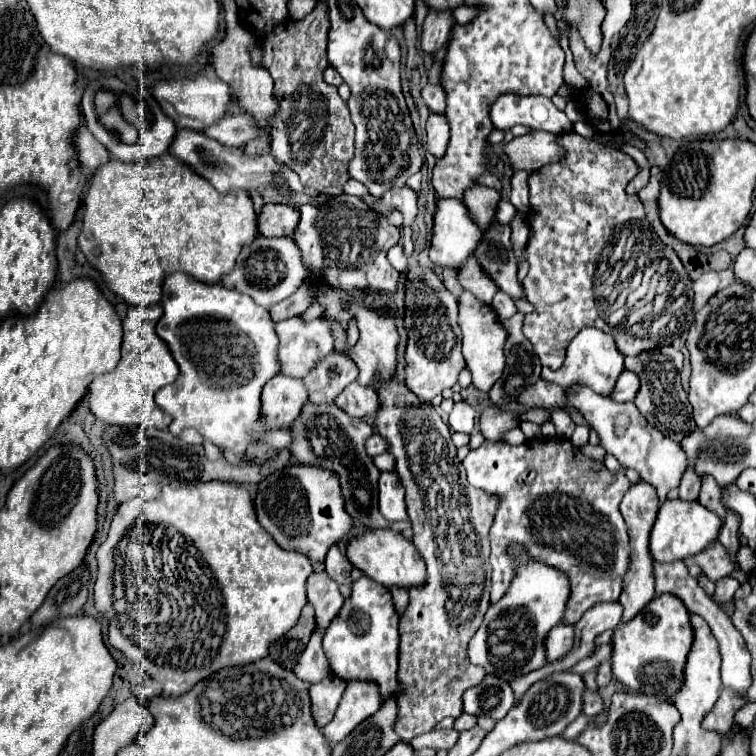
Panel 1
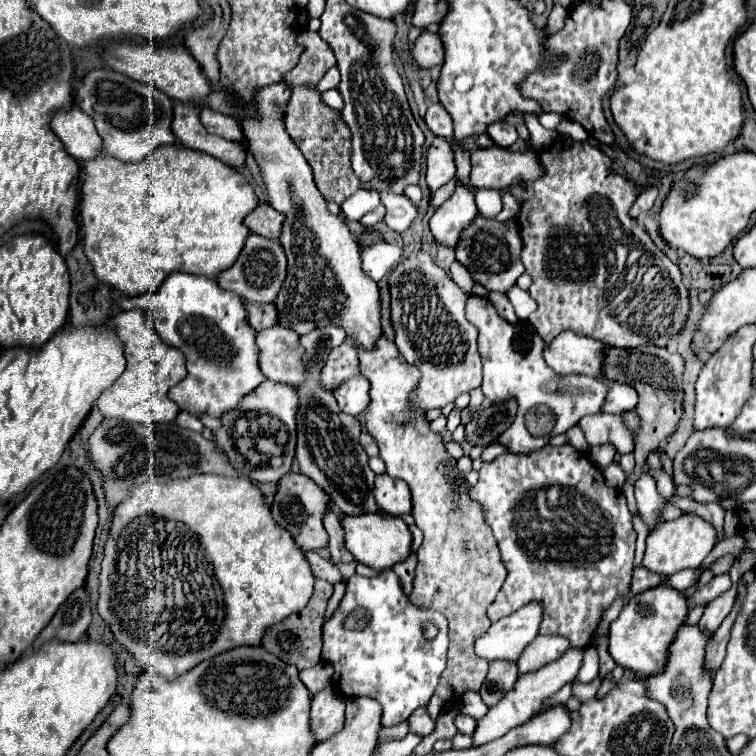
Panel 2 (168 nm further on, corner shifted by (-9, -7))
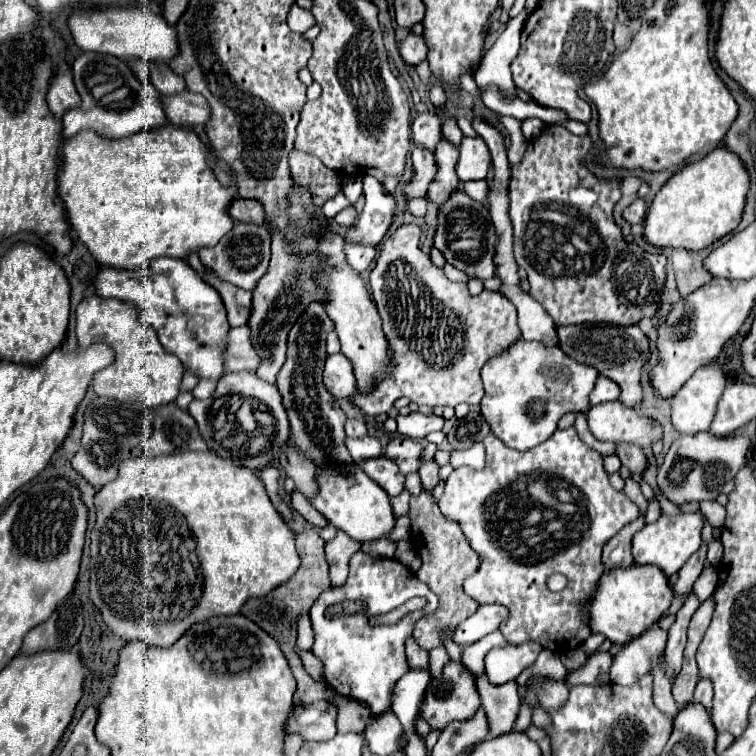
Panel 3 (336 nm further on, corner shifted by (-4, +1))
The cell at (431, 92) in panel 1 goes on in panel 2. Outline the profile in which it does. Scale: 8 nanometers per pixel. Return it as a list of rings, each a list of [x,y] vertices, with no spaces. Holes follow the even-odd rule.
[[[439,102],[429,104],[427,114],[425,114],[425,122],[435,136],[443,136],[443,138],[453,136],[453,120],[451,120],[449,112]]]

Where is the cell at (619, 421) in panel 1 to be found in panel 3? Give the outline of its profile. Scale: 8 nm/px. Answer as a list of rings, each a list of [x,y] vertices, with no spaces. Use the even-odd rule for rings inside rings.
[[[518,340],[510,352],[494,356],[494,360],[482,368],[486,394],[480,402],[480,414],[488,422],[490,432],[506,446],[530,450],[550,438],[564,414],[582,412],[588,406],[588,394],[596,378],[598,372],[594,372],[594,368],[570,360],[558,346],[546,346],[538,340]],[[532,400],[544,400],[542,418],[532,418],[528,414]]]

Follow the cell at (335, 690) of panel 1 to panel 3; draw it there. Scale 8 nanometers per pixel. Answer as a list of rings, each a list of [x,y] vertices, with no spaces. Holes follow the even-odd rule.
[[[326,700],[314,706],[316,718],[312,724],[298,724],[290,720],[286,734],[300,734],[306,742],[324,742],[336,734],[336,708],[330,706]]]

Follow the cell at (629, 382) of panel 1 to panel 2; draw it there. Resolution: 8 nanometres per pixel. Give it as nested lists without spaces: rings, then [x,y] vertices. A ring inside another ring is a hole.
[[[611,382],[605,404],[603,404],[603,412],[619,414],[619,412],[625,412],[625,410],[633,410],[637,400],[639,400],[639,396],[637,396],[635,388],[631,388],[631,384]]]

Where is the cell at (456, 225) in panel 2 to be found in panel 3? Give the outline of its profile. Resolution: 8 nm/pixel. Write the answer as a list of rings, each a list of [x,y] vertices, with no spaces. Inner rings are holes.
[[[442,138],[434,150],[434,158],[436,158],[436,174],[428,188],[428,200],[440,206],[446,202],[446,196],[450,196],[450,192],[460,186],[460,180],[456,174],[458,148],[450,144],[446,138]]]

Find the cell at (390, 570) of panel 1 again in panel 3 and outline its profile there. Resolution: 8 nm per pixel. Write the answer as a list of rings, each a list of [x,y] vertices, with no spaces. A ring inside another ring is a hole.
[[[352,466],[344,472],[332,472],[318,468],[316,472],[316,492],[310,498],[314,508],[322,512],[328,522],[336,528],[342,528],[358,542],[370,542],[394,528],[394,512],[390,506],[388,494],[358,466]]]

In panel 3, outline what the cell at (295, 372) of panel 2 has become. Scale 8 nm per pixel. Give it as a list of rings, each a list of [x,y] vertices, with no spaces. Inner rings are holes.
[[[246,326],[230,328],[224,344],[224,370],[238,372],[258,368],[258,356],[254,356],[254,348],[250,348],[250,330]]]

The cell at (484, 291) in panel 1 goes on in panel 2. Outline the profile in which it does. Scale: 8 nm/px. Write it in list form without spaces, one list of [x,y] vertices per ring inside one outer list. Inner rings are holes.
[[[459,262],[451,264],[451,278],[465,294],[473,294],[473,288],[477,282],[471,278],[471,274],[467,272],[467,268],[463,264],[459,264]]]

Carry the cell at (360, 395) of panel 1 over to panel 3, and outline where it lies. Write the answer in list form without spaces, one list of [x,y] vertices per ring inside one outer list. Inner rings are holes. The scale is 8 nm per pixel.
[[[330,354],[324,368],[324,386],[334,398],[348,398],[356,388],[352,362],[342,354]]]

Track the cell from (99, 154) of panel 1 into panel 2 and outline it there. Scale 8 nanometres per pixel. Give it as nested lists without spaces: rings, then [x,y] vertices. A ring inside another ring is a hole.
[[[73,106],[69,112],[55,114],[51,130],[59,136],[65,150],[79,162],[87,162],[103,154],[103,140],[95,132],[93,120],[79,106]]]

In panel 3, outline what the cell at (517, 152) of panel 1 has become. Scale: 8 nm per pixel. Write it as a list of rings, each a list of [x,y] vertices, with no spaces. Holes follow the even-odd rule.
[[[480,136],[462,138],[460,142],[460,160],[456,164],[456,172],[460,182],[468,180],[484,180],[490,170],[490,150]]]

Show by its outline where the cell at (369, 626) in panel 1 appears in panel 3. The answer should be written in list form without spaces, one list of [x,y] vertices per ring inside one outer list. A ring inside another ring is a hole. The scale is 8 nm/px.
[[[356,552],[350,558],[348,580],[338,588],[322,592],[310,608],[314,628],[312,654],[322,662],[328,686],[342,696],[352,696],[354,700],[364,702],[372,716],[380,716],[390,710],[390,688],[408,670],[404,640],[412,634],[416,620],[420,620],[428,610],[416,610],[394,626],[370,626],[370,618],[386,614],[414,596],[430,600],[430,610],[436,610],[438,598],[410,572],[410,568],[400,564],[396,558],[372,558],[364,552]]]

